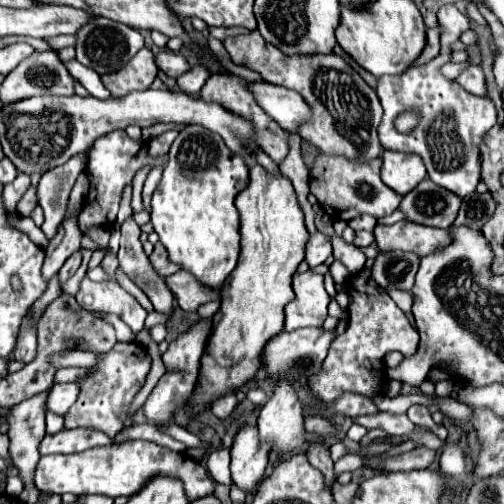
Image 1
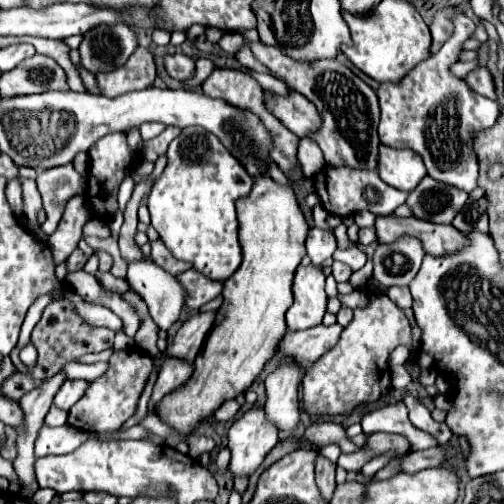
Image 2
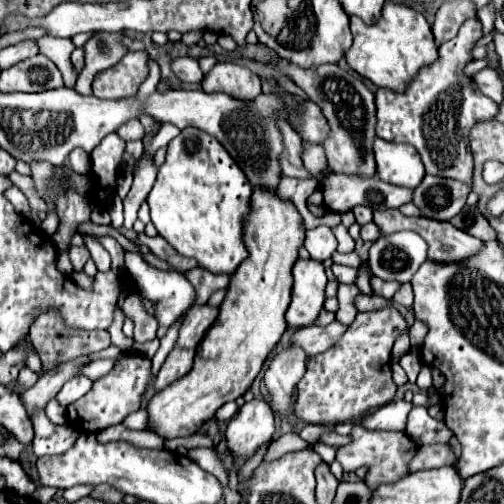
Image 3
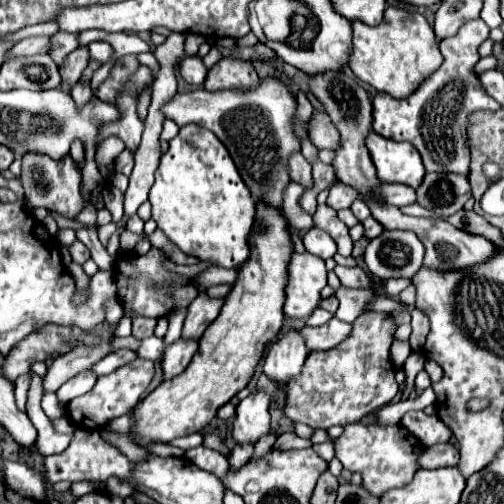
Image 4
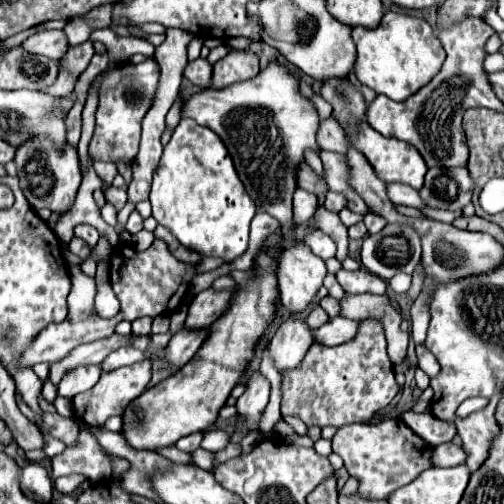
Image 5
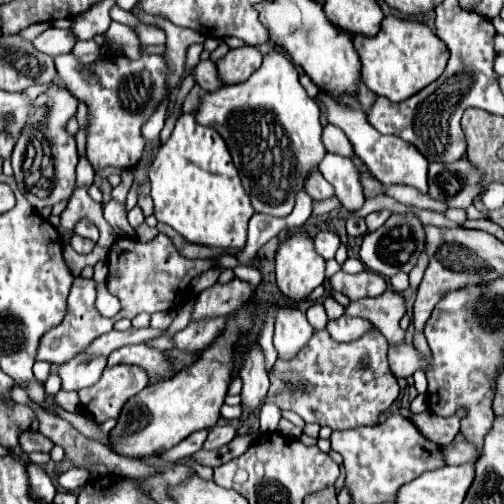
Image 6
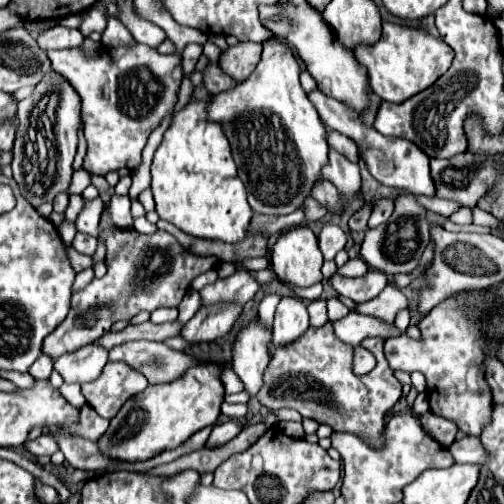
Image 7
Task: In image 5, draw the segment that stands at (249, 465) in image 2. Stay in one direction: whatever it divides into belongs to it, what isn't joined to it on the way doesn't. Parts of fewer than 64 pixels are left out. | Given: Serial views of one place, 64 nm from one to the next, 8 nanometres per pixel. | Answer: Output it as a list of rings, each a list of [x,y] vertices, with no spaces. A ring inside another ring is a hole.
[[[254,372],[246,382],[246,390],[236,404],[238,414],[244,418],[246,430],[258,430],[260,416],[268,404],[268,396],[270,396],[270,382],[260,372]]]

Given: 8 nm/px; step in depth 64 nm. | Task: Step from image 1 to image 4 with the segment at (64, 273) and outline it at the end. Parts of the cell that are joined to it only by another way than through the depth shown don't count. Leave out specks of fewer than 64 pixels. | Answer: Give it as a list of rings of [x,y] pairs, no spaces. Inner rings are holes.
[[[74,240],[74,244],[70,246],[70,256],[72,256],[74,262],[84,264],[90,258],[90,252],[88,252],[88,248],[80,240]]]

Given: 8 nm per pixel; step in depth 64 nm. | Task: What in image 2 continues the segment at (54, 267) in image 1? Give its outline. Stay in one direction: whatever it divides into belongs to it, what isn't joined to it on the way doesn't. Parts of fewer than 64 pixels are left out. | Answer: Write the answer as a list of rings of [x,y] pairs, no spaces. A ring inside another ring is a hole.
[[[72,196],[66,202],[62,222],[58,224],[58,230],[48,238],[56,264],[64,262],[78,246],[78,240],[82,238],[82,226],[90,220],[90,216],[92,210],[84,198]]]

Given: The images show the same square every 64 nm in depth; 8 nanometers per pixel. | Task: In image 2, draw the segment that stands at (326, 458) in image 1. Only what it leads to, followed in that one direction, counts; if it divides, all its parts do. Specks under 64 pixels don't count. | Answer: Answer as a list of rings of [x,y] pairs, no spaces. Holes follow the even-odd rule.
[[[318,456],[316,460],[316,482],[320,488],[320,494],[326,502],[332,500],[332,494],[336,490],[336,480],[334,480],[334,464],[326,460],[324,456]]]

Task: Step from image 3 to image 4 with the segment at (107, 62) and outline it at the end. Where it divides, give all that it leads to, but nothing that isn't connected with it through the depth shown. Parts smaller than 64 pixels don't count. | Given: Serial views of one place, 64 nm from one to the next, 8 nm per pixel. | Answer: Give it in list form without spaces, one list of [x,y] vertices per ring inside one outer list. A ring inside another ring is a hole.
[[[92,42],[90,44],[90,56],[102,64],[106,64],[112,58],[112,46],[106,42]],[[76,82],[76,86],[72,88],[72,98],[80,108],[84,108],[84,102],[90,100],[90,86]]]

